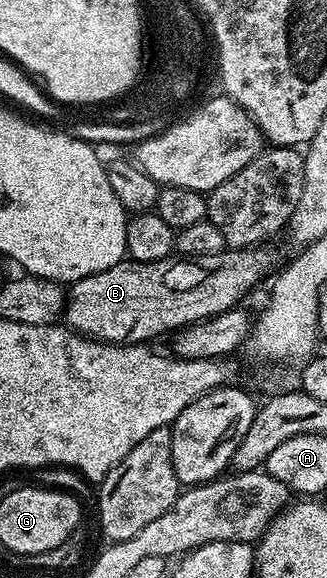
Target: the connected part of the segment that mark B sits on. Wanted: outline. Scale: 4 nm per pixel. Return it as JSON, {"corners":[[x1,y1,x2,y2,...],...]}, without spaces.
{"corners":[[267,247,228,248,222,253,207,257,205,264,195,259,175,260,141,263,124,259,109,267,109,271,97,271,97,275,89,275,85,279,74,282,66,290,66,328,82,333,92,341,105,341,108,345,151,343,154,337,159,337,162,333,174,334,189,325,205,321,208,317,228,313,242,302,239,300,271,269,271,253]]}

